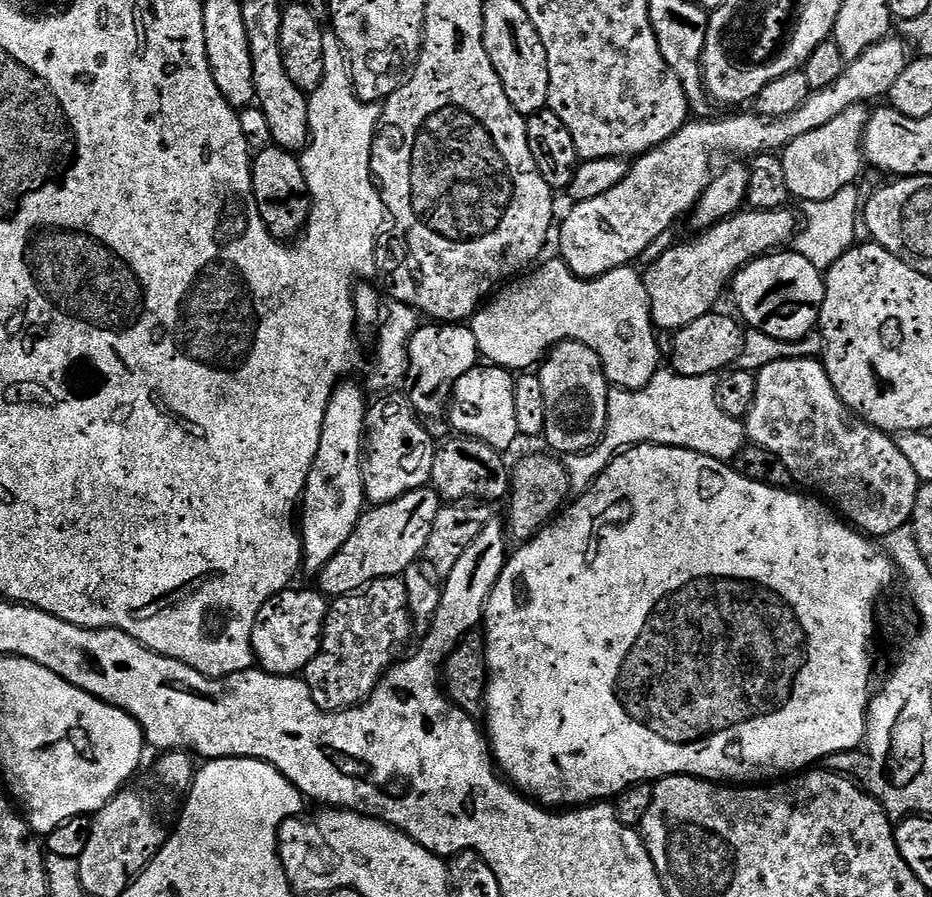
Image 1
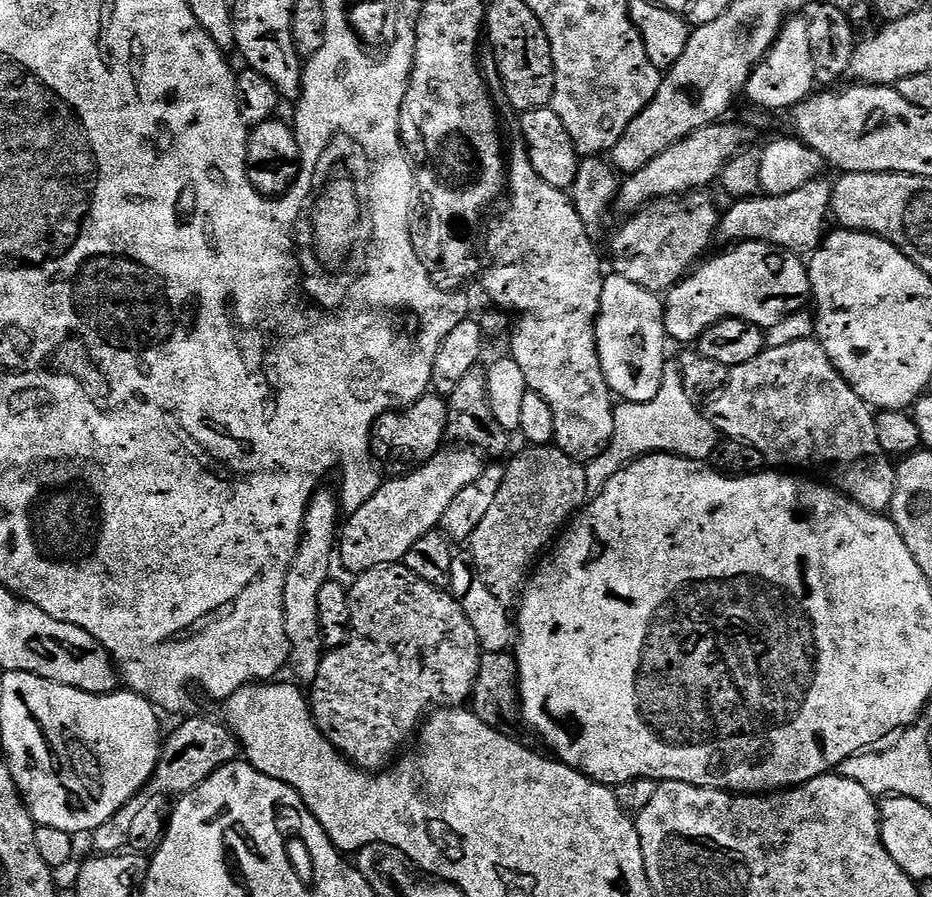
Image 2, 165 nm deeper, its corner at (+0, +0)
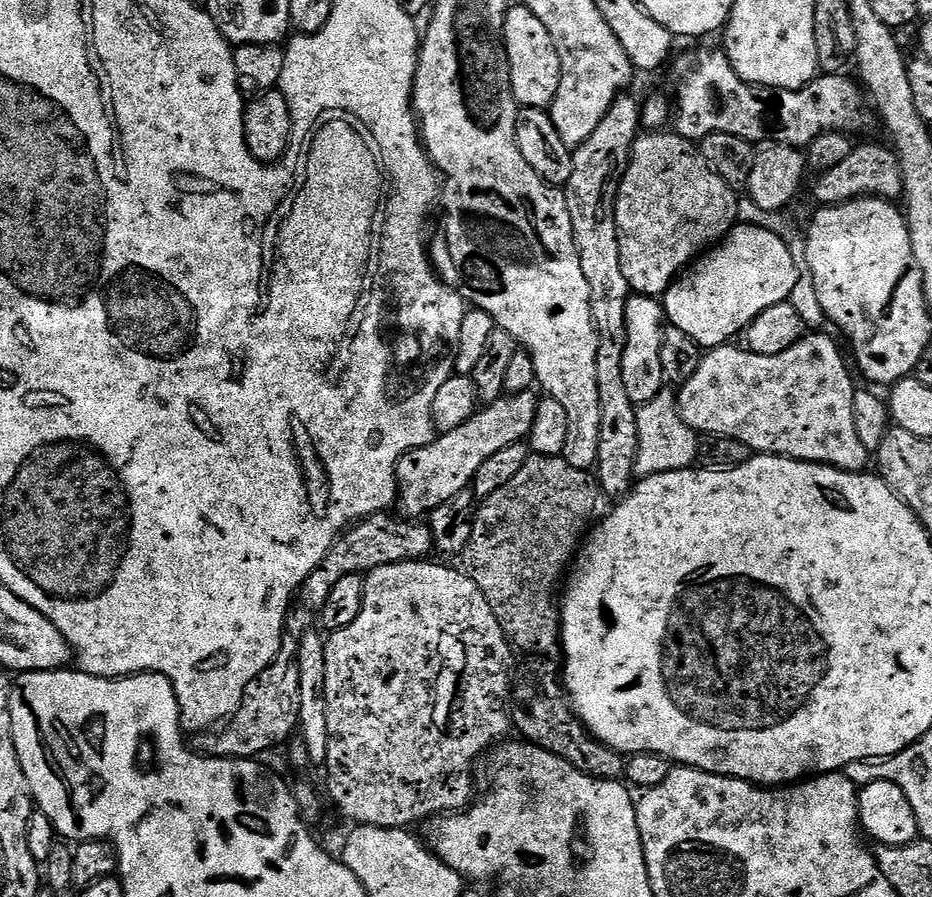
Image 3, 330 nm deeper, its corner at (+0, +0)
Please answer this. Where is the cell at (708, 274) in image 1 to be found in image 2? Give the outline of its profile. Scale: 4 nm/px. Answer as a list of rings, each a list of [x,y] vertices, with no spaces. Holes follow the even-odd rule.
[[[817,178],[806,182],[806,186],[798,186],[798,190],[790,194],[781,196],[761,194],[754,198],[735,201],[731,205],[733,208],[721,215],[719,239],[732,240],[728,242],[761,240],[767,244],[785,248],[787,252],[797,254],[815,252],[826,235],[832,210],[833,181],[824,179]]]

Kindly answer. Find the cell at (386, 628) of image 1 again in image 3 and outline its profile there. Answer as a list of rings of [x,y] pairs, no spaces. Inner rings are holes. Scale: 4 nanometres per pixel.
[[[421,558],[418,560],[407,560],[406,562],[398,562],[390,566],[378,566],[372,572],[364,576],[364,597],[362,598],[362,614],[358,614],[358,618],[354,618],[354,622],[350,622],[350,626],[346,626],[342,630],[331,633],[324,641],[324,649],[326,650],[326,682],[324,683],[324,697],[326,698],[326,730],[330,734],[330,750],[326,754],[326,762],[323,767],[328,771],[328,796],[327,799],[336,803],[336,808],[349,820],[349,825],[359,826],[378,826],[379,828],[402,828],[411,829],[411,824],[427,822],[434,816],[441,814],[451,814],[453,812],[462,812],[465,808],[473,803],[476,792],[476,780],[472,775],[476,772],[476,759],[480,755],[483,757],[493,746],[501,743],[509,735],[512,728],[512,717],[510,715],[510,673],[512,668],[512,656],[514,657],[514,649],[509,644],[506,634],[502,630],[502,626],[498,626],[498,618],[494,618],[494,610],[490,610],[490,602],[486,602],[486,598],[482,598],[482,590],[478,590],[478,586],[474,586],[474,582],[470,579],[467,572],[459,567],[447,568],[444,564],[431,564],[431,559]]]

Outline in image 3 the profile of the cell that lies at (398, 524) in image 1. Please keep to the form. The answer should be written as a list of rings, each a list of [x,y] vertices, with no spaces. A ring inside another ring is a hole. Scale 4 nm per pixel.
[[[535,391],[517,396],[505,395],[493,404],[481,407],[462,426],[449,432],[439,433],[426,446],[406,453],[396,464],[398,485],[398,508],[408,518],[424,518],[442,502],[454,498],[454,494],[465,491],[478,474],[478,466],[486,462],[502,446],[527,441],[530,426],[534,424],[534,410],[538,399]]]

